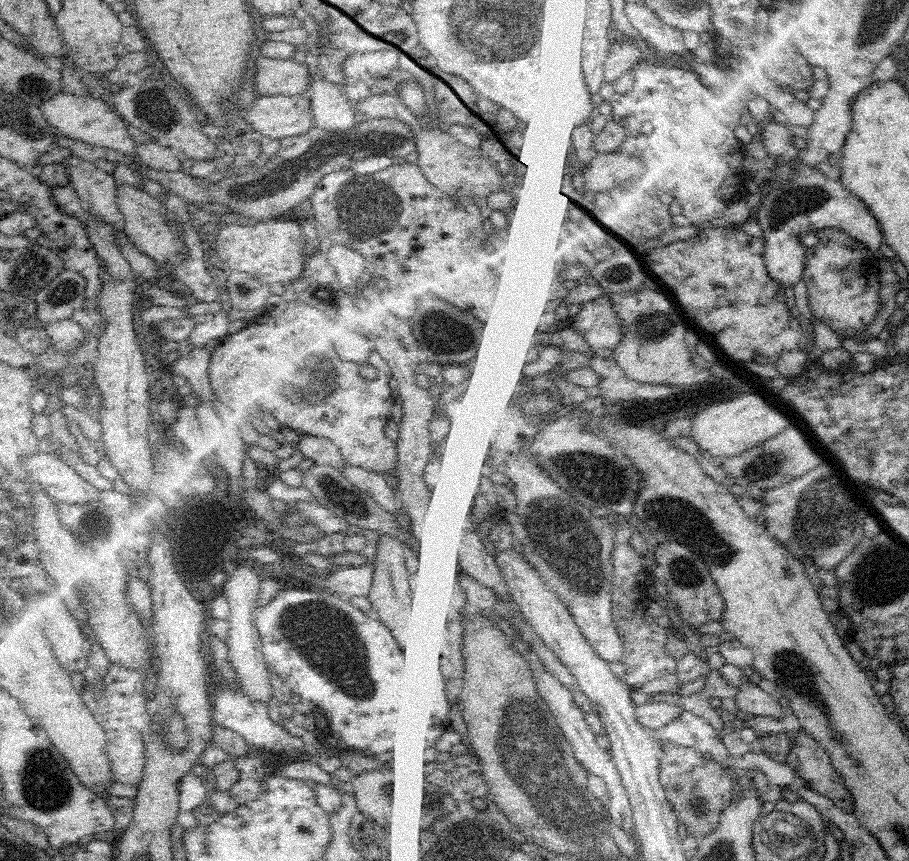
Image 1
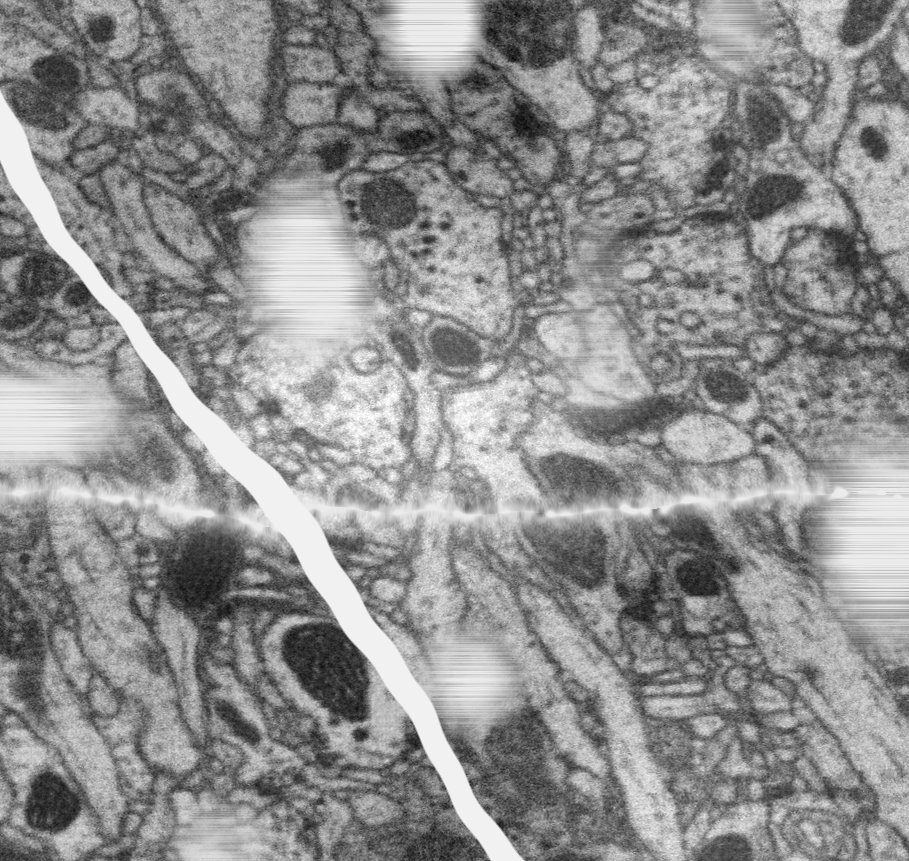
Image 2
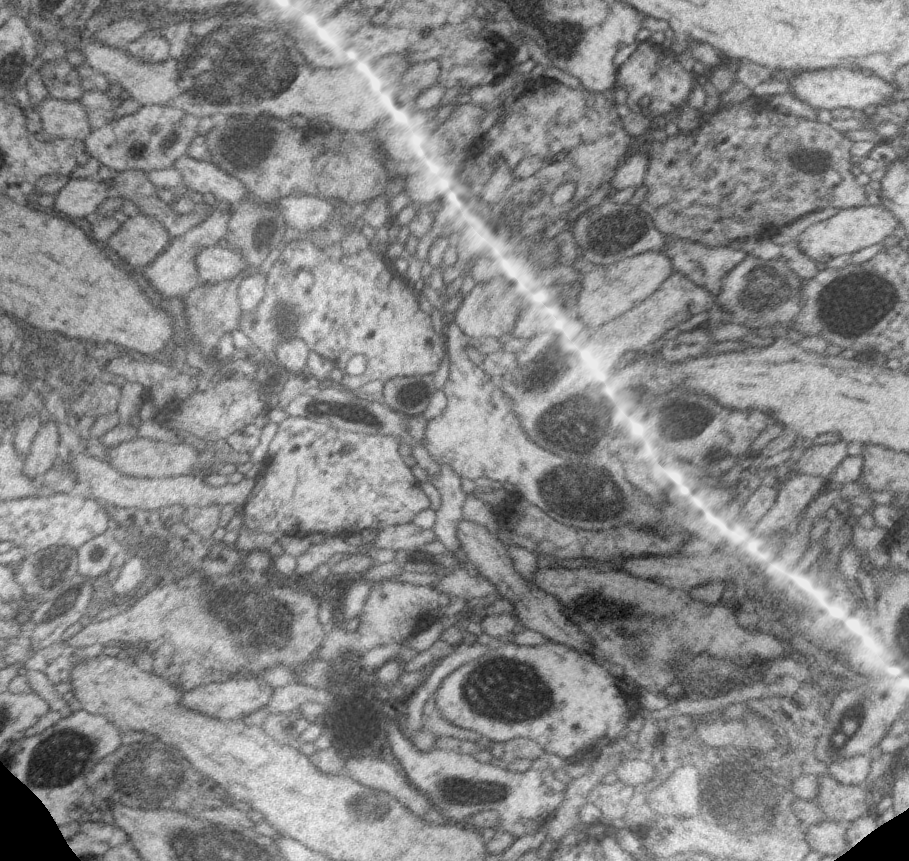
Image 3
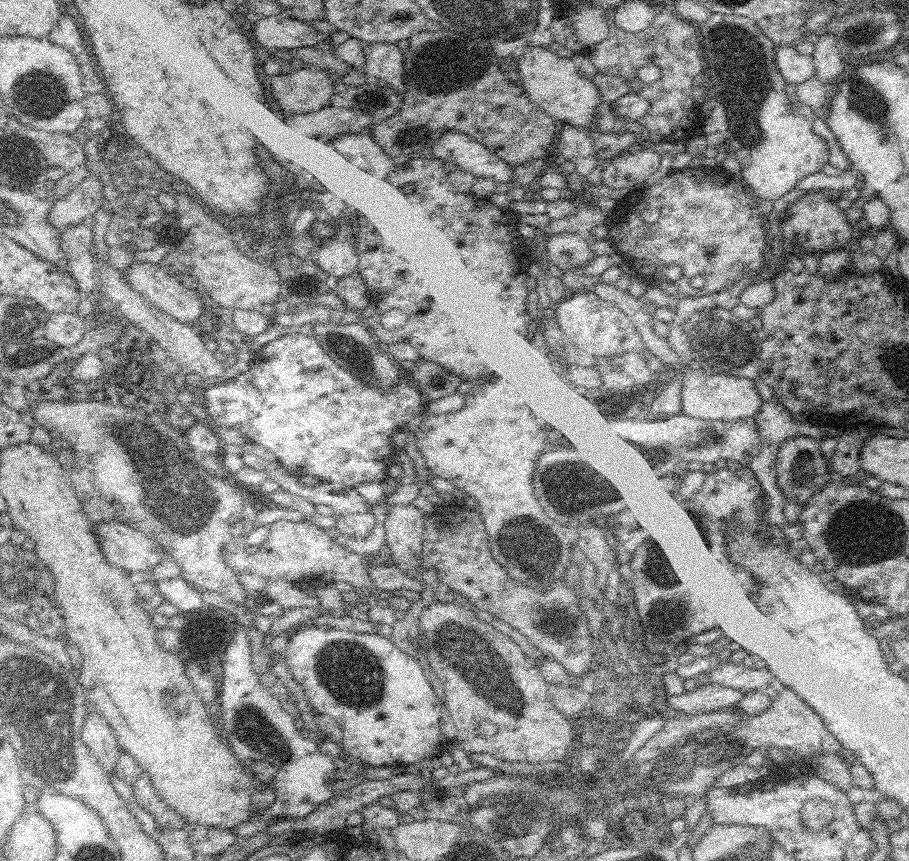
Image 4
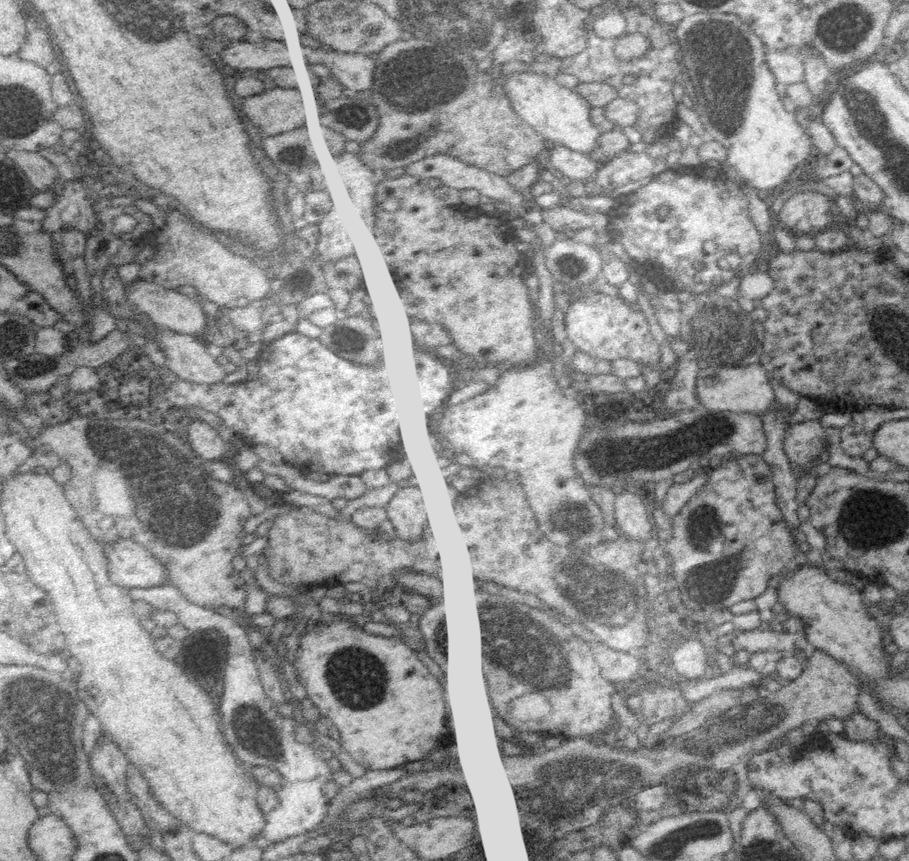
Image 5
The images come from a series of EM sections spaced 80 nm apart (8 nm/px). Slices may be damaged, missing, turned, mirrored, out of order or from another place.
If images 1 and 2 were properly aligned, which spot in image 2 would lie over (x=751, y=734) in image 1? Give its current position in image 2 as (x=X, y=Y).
(x=765, y=732)

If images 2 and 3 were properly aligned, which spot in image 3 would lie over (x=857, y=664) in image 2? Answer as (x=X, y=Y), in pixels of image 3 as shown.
(x=878, y=378)

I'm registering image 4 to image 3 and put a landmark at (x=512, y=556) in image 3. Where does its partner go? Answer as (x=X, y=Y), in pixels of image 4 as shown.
(x=428, y=563)

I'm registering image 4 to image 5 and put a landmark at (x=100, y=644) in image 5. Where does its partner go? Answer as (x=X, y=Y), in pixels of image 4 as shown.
(x=99, y=632)

